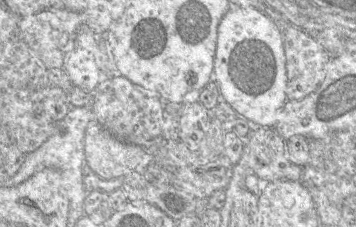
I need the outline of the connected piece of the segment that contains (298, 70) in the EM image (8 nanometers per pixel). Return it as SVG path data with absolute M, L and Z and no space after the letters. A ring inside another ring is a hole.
M282 27L286 56L288 100L300 100L314 92L322 83L330 55L302 29Z

